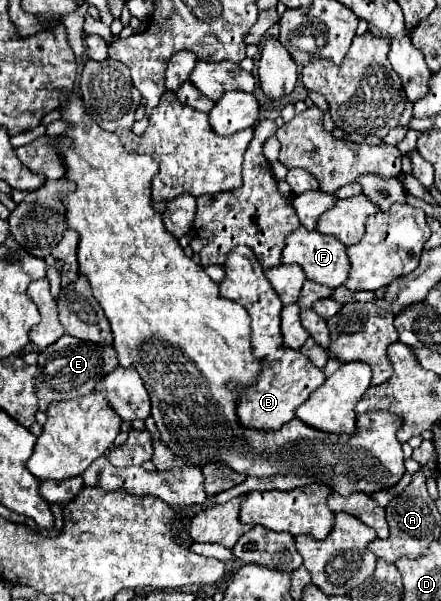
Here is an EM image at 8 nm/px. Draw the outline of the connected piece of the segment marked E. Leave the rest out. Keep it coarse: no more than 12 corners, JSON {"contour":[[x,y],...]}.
{"contour":[[62,335],[38,355],[36,397],[90,395],[118,367],[114,347]]}

